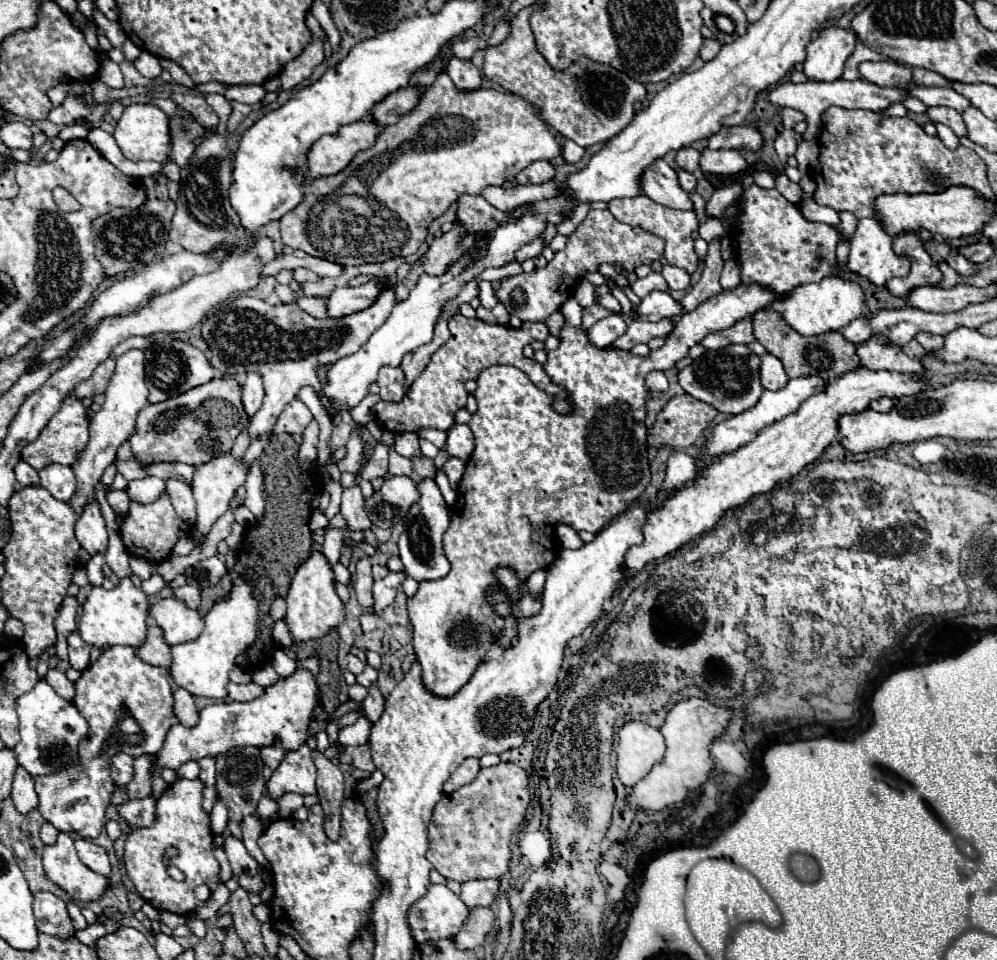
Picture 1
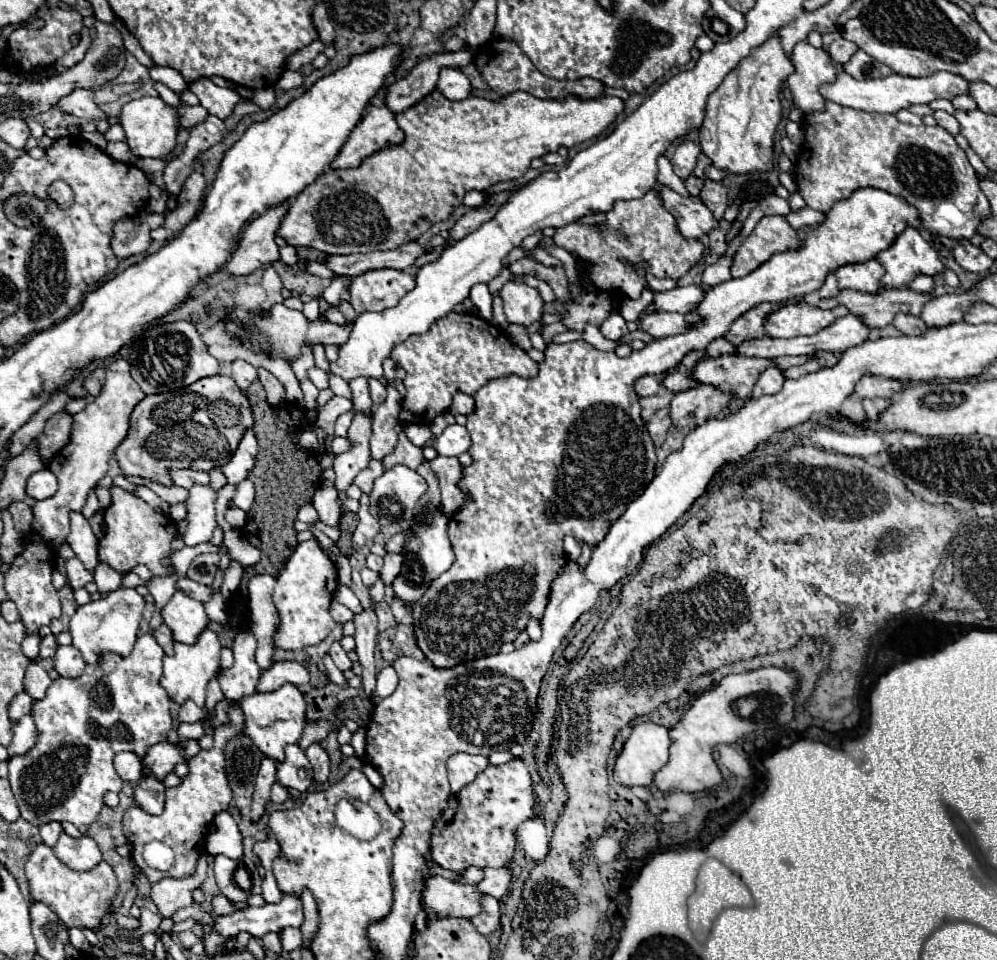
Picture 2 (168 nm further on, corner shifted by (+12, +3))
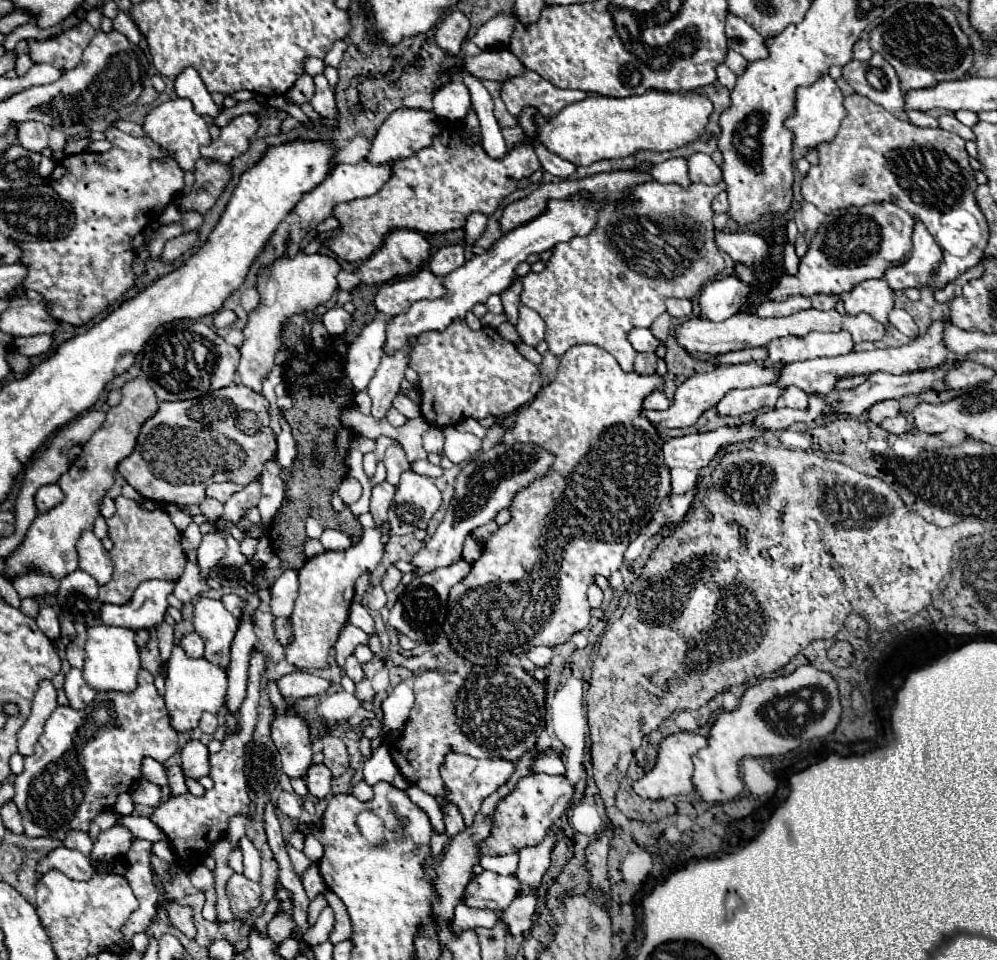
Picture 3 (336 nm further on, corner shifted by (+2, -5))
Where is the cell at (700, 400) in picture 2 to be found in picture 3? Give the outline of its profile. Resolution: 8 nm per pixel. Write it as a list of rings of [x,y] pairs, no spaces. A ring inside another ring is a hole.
[[[766,384],[758,388],[746,388],[746,390],[730,390],[718,404],[716,412],[718,416],[742,416],[754,410],[760,410],[764,406],[774,406],[776,398],[780,396],[780,386]]]

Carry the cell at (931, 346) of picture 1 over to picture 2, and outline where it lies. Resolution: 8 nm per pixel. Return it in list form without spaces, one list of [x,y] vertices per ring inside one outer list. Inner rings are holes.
[[[896,314],[892,324],[906,336],[920,336],[920,334],[926,332],[924,322],[918,316],[912,316],[912,314]]]

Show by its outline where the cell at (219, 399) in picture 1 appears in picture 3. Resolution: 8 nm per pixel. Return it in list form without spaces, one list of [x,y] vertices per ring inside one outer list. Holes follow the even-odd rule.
[[[226,386],[208,396],[184,402],[160,402],[158,412],[142,424],[134,452],[118,464],[118,472],[142,496],[162,504],[200,504],[204,486],[212,482],[252,482],[262,464],[276,454],[268,426],[268,400],[246,388]]]

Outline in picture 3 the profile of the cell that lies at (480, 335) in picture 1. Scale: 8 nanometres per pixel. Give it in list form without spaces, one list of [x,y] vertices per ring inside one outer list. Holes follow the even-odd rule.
[[[452,322],[442,332],[424,332],[416,338],[408,366],[418,372],[418,392],[420,392],[420,410],[428,424],[446,428],[458,424],[462,418],[484,418],[486,414],[510,414],[516,408],[530,402],[542,388],[540,370],[528,362],[512,342],[506,342],[492,328],[472,330],[466,322]]]

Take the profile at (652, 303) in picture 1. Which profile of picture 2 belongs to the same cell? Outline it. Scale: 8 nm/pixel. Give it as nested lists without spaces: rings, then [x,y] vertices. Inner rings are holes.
[[[688,284],[688,286],[676,286],[674,290],[668,292],[656,292],[654,306],[656,310],[666,310],[666,312],[694,312],[702,298],[706,296],[704,284]]]

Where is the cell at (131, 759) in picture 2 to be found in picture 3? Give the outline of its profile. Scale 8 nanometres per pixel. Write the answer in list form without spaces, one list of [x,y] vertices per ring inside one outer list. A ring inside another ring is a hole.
[[[144,758],[142,760],[142,778],[152,782],[152,784],[158,784],[158,786],[166,786],[168,780],[166,780],[166,772],[164,772],[164,766],[152,758]]]

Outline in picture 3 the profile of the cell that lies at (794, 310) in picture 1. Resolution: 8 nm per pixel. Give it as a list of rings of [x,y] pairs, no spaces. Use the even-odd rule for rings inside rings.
[[[848,330],[838,332],[810,332],[806,336],[784,336],[772,340],[768,346],[766,366],[772,366],[778,360],[798,362],[818,356],[842,356],[852,352],[854,342]]]

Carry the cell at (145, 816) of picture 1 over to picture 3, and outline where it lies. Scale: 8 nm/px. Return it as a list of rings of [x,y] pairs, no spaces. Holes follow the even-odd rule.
[[[172,766],[168,770],[168,786],[170,786],[170,792],[172,796],[182,796],[186,790],[186,784],[184,784],[184,774],[180,770],[180,766]]]

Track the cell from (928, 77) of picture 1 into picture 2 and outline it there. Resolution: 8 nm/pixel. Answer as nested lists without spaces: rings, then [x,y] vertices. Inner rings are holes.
[[[840,70],[838,76],[836,76],[836,82],[822,86],[820,94],[826,96],[828,100],[836,102],[836,104],[850,106],[850,108],[856,108],[856,110],[896,114],[898,110],[910,108],[912,104],[928,104],[936,98],[952,100],[954,96],[970,94],[968,86],[970,86],[970,82],[966,78],[962,78],[960,74],[950,74],[950,72],[934,72],[934,74],[922,76],[922,78],[908,78],[908,76],[900,76],[900,74],[890,74],[890,76],[878,78],[878,80],[874,80],[874,78],[854,80],[850,74]]]

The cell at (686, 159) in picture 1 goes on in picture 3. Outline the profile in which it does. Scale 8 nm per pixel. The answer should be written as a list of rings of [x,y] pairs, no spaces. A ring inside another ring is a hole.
[[[696,152],[692,156],[686,158],[688,162],[688,176],[690,176],[690,182],[694,184],[716,184],[722,180],[722,172],[720,168],[714,164],[714,160],[708,156],[708,154],[702,154],[702,152]]]

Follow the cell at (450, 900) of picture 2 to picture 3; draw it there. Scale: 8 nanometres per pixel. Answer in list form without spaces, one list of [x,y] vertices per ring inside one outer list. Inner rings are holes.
[[[482,872],[462,892],[462,900],[468,908],[488,908],[492,912],[506,910],[518,896],[518,882],[514,876],[498,876],[494,872]]]

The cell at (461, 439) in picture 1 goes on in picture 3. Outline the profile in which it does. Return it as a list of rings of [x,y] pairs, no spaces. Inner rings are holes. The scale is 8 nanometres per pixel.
[[[446,426],[444,430],[444,456],[450,458],[454,464],[466,462],[470,460],[476,452],[480,452],[482,440],[476,438],[474,434],[466,434],[466,432],[458,432],[454,426]]]

